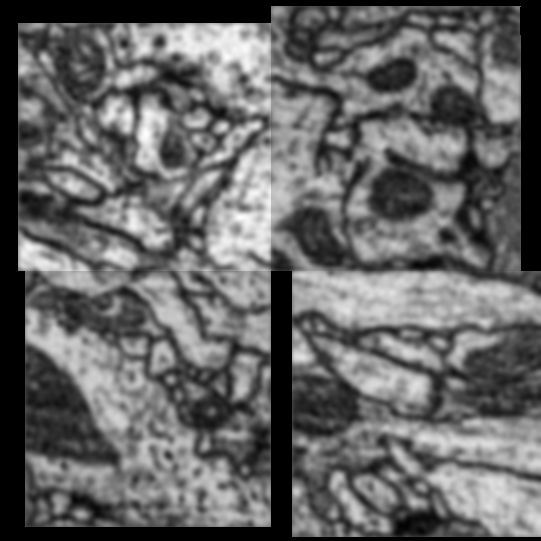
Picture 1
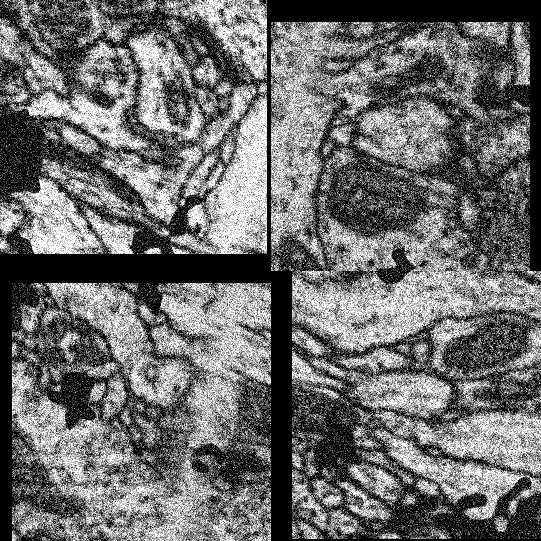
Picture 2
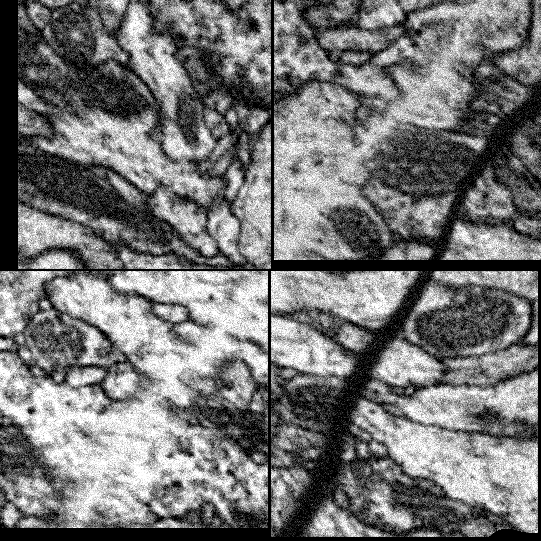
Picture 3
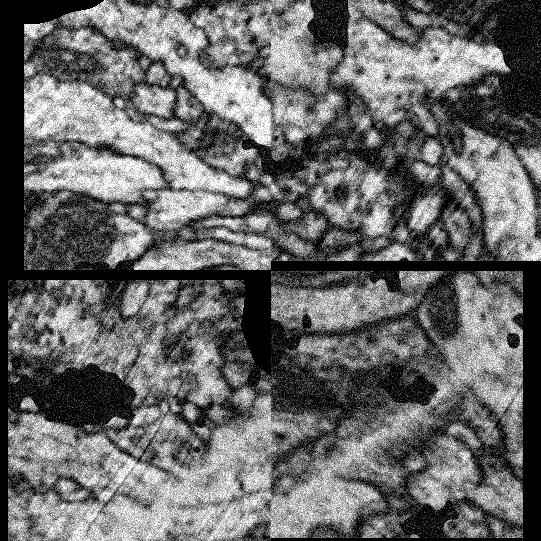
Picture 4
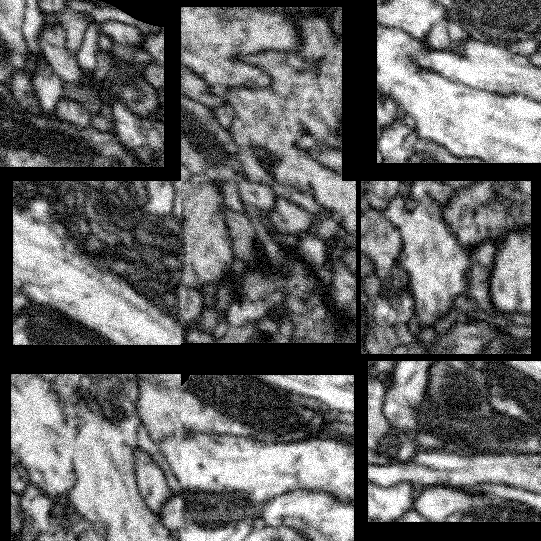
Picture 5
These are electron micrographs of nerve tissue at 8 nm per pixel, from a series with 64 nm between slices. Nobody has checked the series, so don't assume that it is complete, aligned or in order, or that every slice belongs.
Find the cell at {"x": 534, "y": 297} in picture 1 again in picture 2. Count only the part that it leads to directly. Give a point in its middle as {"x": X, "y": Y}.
{"x": 200, "y": 305}

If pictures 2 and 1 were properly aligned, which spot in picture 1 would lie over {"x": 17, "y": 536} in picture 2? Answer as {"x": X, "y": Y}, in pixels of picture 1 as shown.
{"x": 64, "y": 491}

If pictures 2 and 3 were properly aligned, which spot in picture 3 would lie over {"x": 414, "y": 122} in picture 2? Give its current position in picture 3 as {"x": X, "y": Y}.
{"x": 449, "y": 95}

